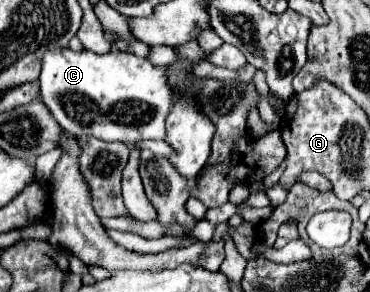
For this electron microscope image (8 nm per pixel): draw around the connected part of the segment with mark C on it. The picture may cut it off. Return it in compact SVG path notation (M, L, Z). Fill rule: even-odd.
M52 49L42 57L42 73L40 73L40 99L52 111L62 129L70 135L92 135L102 141L122 141L136 143L142 139L164 139L164 121L172 107L172 89L168 85L168 75L164 67L152 65L144 57L112 51L106 55L92 53L88 49L72 51Z

